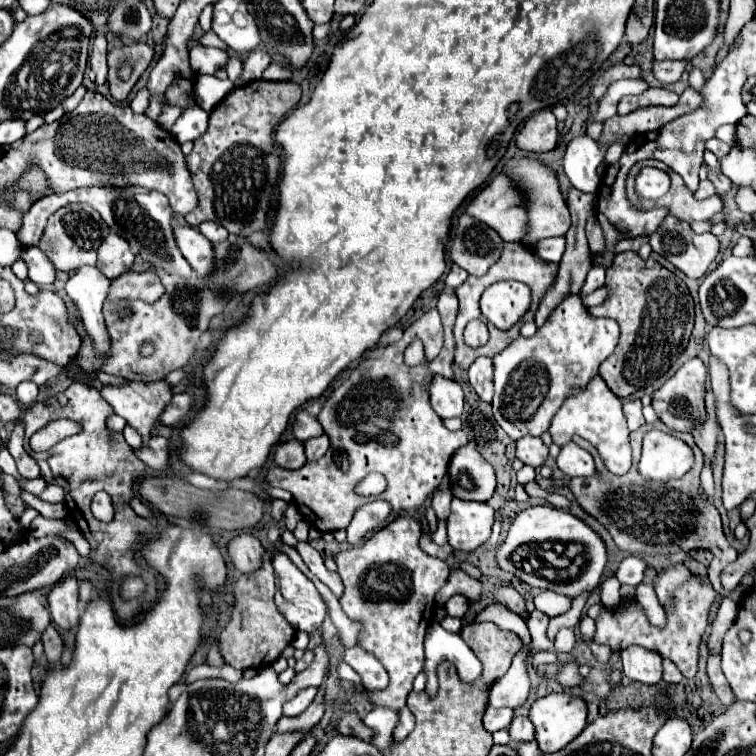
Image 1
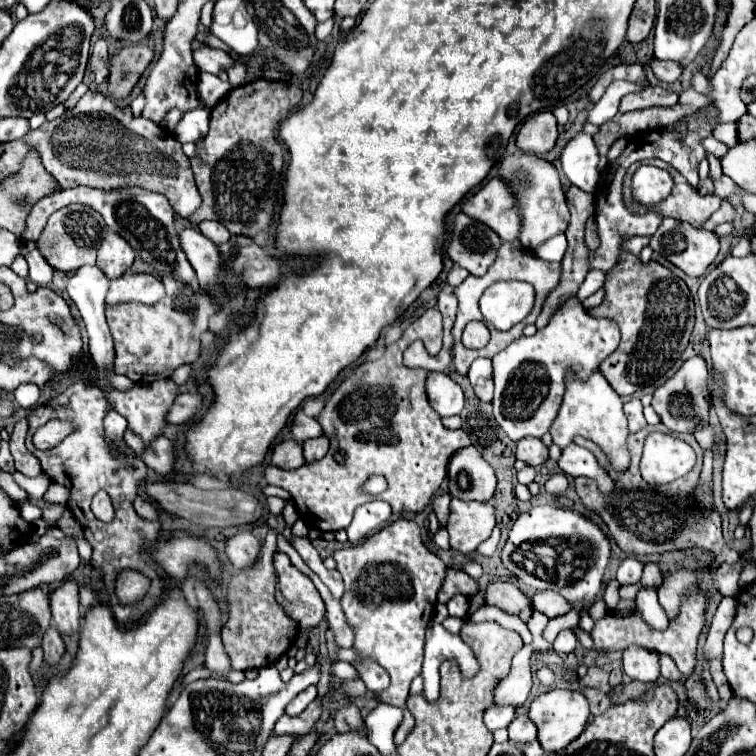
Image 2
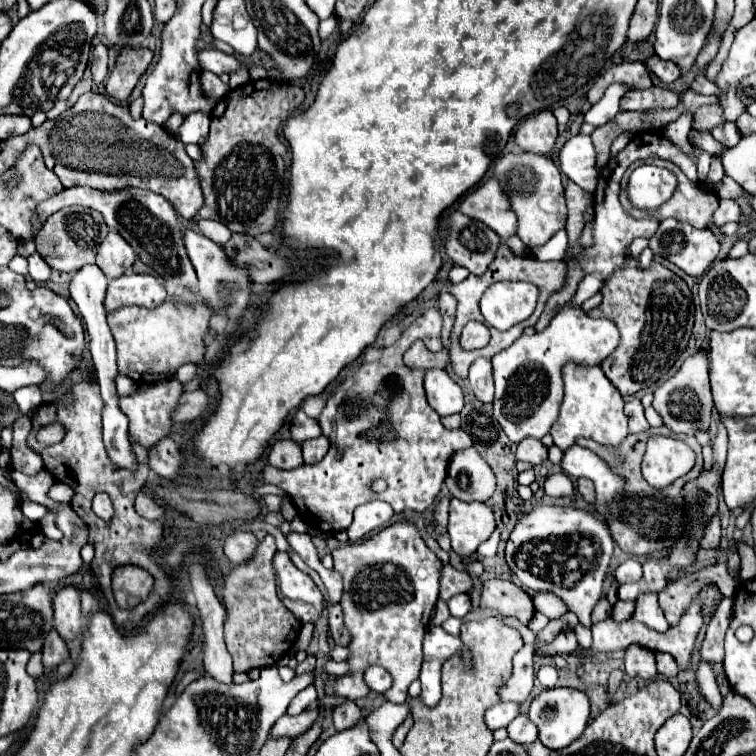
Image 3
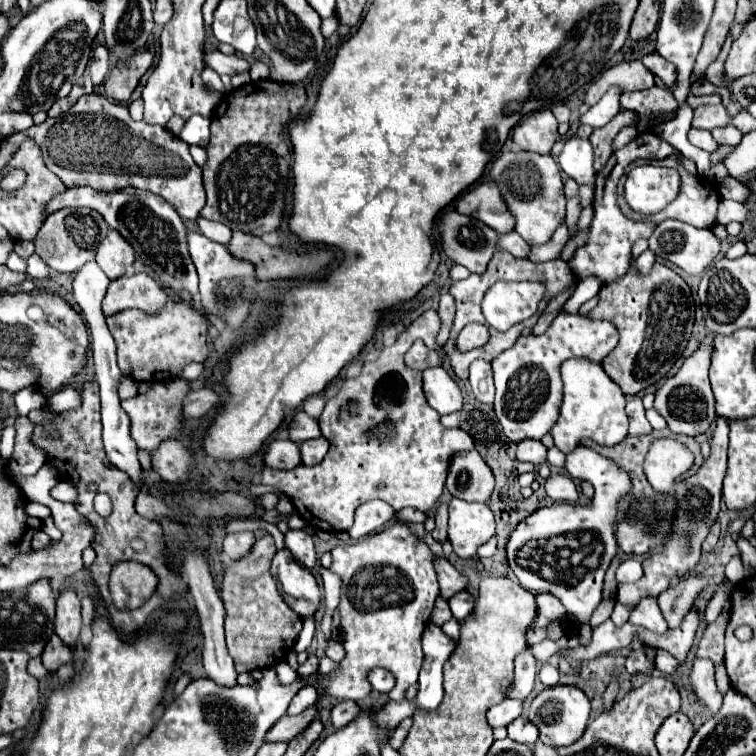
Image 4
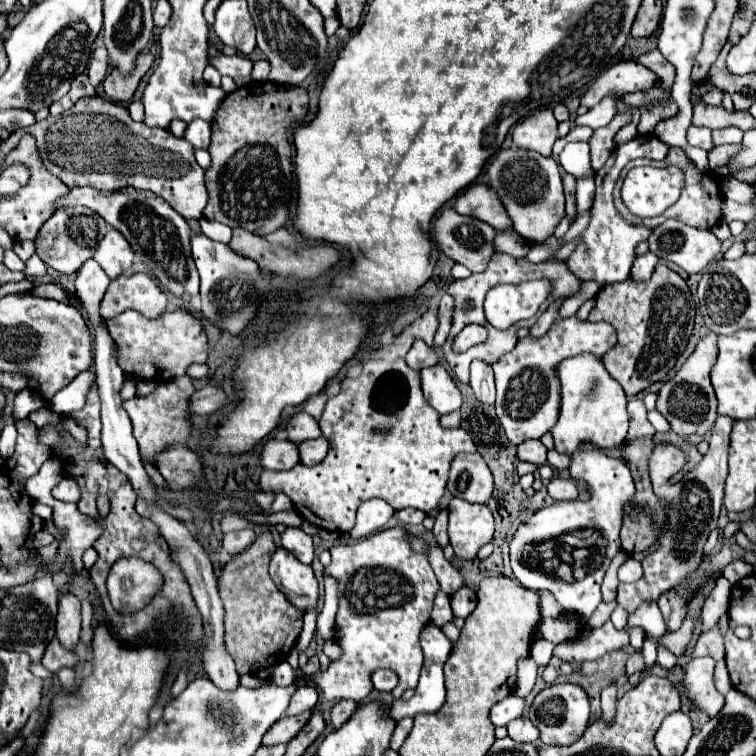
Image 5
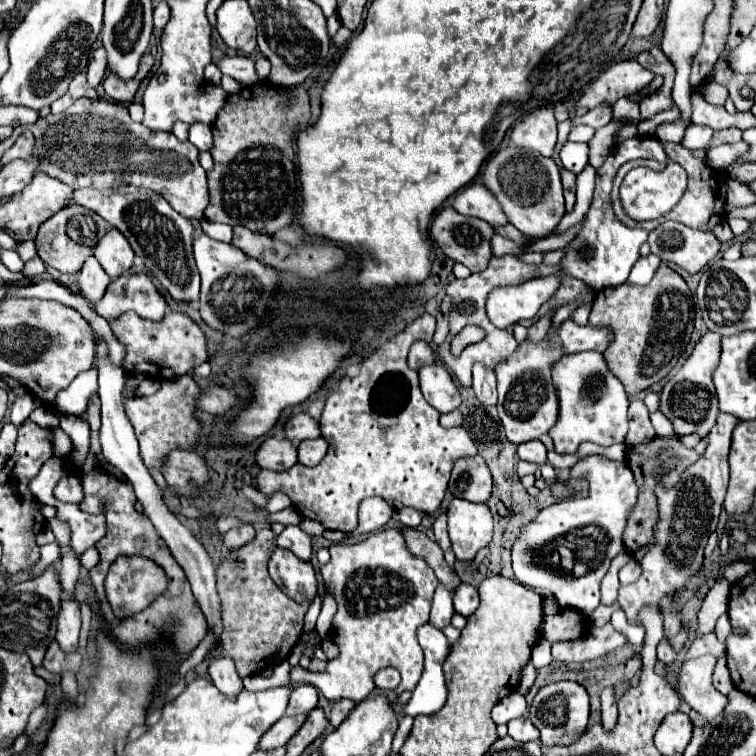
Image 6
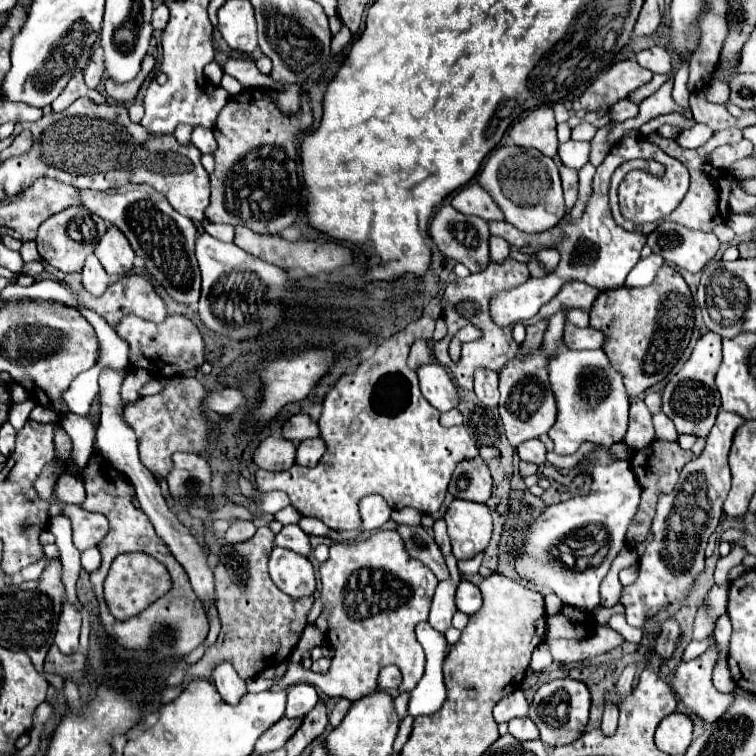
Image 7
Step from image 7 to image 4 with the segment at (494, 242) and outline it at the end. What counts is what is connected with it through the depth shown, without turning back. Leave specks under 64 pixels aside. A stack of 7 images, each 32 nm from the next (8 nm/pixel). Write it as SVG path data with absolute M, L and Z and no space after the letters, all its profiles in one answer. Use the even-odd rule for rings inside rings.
M508 232L508 234L500 236L498 238L498 248L508 250L516 258L526 258L528 252L530 252L530 246L524 244L524 240L516 232Z

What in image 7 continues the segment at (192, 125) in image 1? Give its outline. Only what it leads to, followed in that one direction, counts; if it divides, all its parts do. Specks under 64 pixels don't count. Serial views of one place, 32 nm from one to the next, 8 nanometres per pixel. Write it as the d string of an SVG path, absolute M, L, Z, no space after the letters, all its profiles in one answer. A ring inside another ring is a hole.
M194 128L194 132L192 132L192 144L202 154L214 154L216 152L216 138L214 138L212 130L208 130L208 128Z

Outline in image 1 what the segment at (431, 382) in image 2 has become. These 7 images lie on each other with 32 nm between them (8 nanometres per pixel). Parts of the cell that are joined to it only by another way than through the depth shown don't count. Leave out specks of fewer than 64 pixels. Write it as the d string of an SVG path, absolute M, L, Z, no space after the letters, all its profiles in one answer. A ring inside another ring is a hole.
M440 374L430 380L430 404L440 418L454 418L462 414L464 394L458 382Z

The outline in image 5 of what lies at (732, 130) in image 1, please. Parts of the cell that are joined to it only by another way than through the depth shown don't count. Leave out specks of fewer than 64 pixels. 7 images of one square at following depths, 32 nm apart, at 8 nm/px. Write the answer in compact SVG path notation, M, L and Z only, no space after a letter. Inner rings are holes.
M738 128L714 130L714 144L738 144L742 140L742 132Z

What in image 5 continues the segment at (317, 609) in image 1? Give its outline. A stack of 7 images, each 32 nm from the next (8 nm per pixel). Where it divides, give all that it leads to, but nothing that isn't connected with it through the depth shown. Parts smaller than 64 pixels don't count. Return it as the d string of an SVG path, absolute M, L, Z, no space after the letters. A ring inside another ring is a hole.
M278 548L270 560L270 576L284 596L300 610L310 610L318 602L318 582L310 564L302 564L292 552Z

